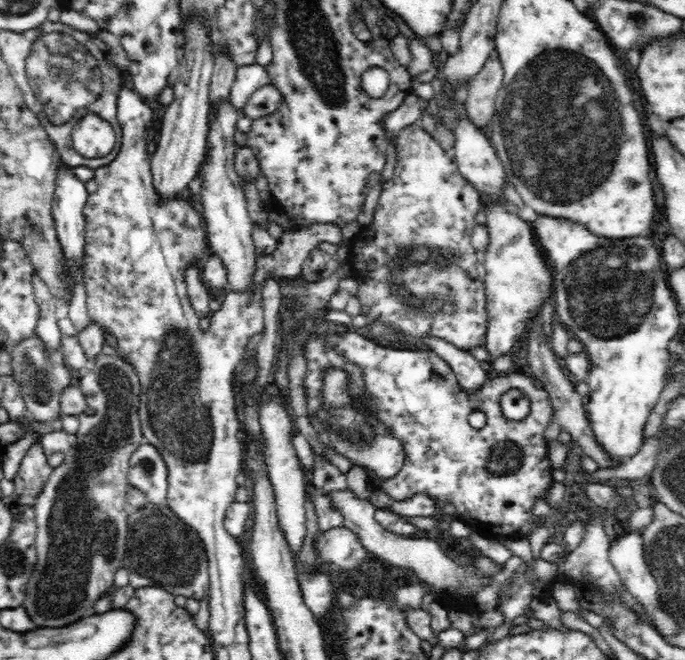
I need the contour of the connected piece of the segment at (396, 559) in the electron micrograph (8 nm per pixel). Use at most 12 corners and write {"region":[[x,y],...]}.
{"region":[[332,490],[343,524],[387,565],[412,569],[436,593],[478,593],[493,578],[459,566],[437,539],[384,529],[377,508]]}

